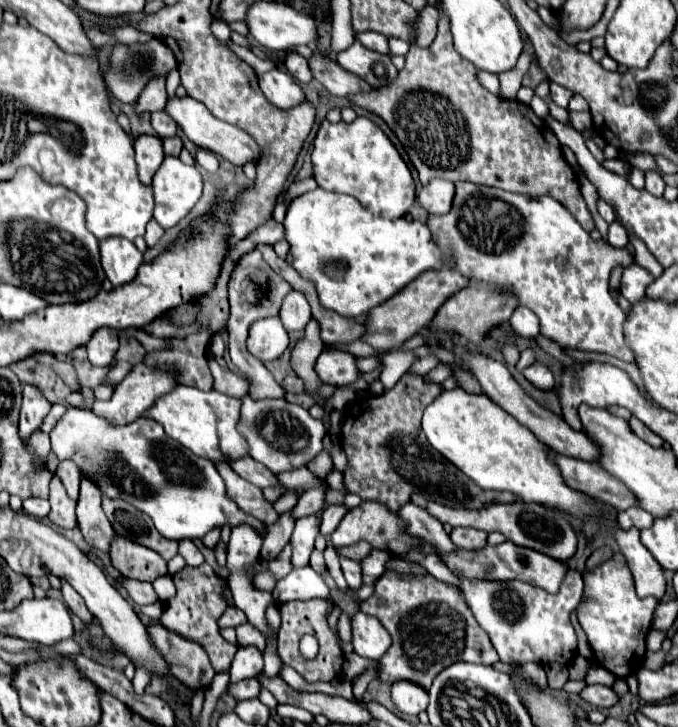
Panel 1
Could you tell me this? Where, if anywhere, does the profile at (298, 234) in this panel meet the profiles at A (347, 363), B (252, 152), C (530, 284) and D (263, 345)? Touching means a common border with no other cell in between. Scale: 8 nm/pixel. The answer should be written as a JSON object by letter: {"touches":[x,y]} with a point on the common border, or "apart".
{"A":"apart","B":"apart","C":{"touches":[435,242]},"D":"apart"}

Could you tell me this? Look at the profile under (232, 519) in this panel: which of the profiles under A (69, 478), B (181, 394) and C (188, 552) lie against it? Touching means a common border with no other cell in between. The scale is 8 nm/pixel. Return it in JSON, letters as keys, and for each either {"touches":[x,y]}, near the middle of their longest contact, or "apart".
{"A":{"touches":[74,462]},"B":{"touches":[175,440]},"C":{"touches":[187,538]}}

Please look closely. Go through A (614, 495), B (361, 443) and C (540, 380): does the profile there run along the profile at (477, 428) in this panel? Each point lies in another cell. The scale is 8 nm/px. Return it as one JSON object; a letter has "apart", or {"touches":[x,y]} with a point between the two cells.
{"A":{"touches":[575,488]},"B":{"touches":[453,463]},"C":"apart"}

